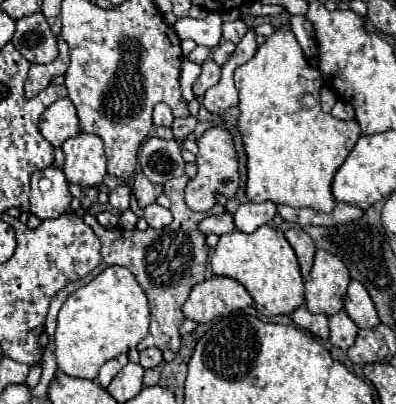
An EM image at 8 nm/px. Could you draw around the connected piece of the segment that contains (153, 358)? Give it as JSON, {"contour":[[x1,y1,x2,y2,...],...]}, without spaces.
{"contour":[[147,348,147,350,141,352,139,364,143,368,155,368,155,366,161,364,161,360,163,360,163,356,161,356,161,350,159,348]]}

